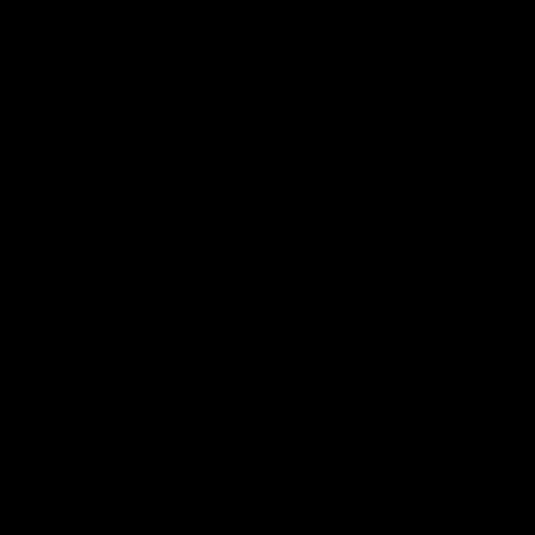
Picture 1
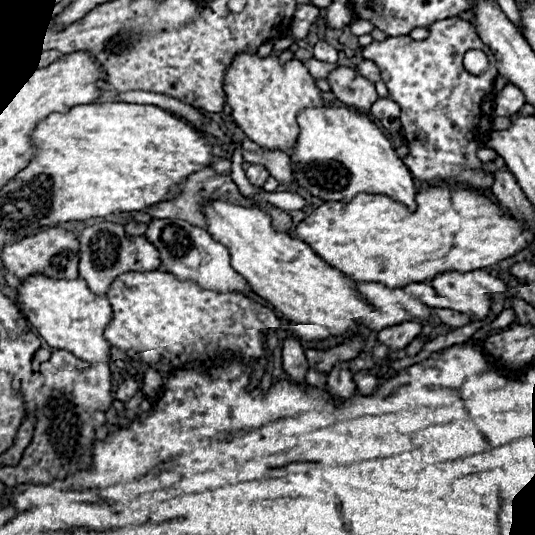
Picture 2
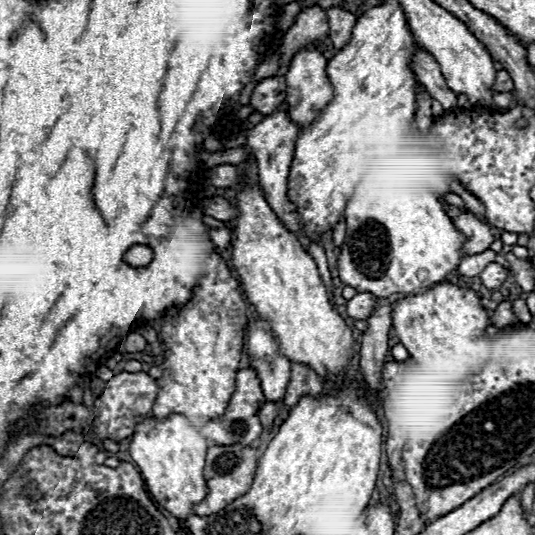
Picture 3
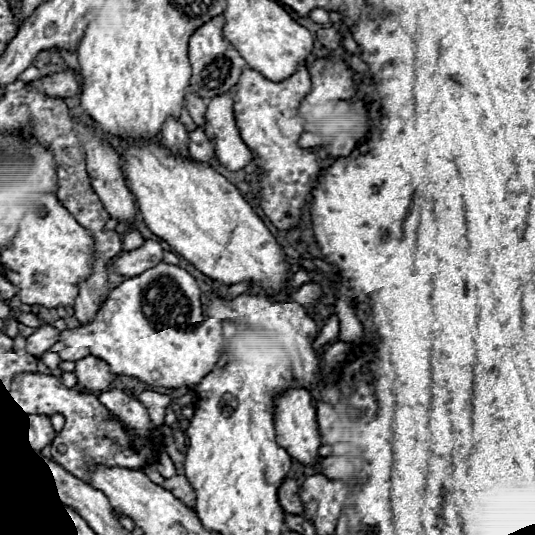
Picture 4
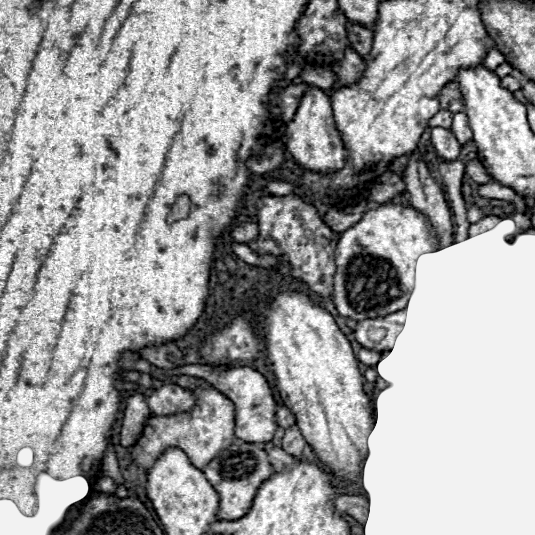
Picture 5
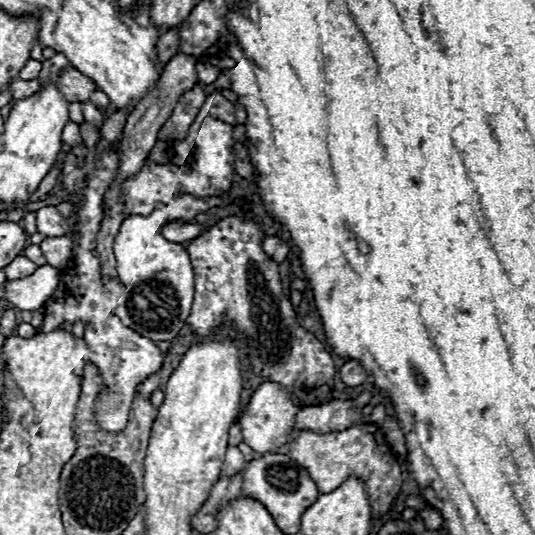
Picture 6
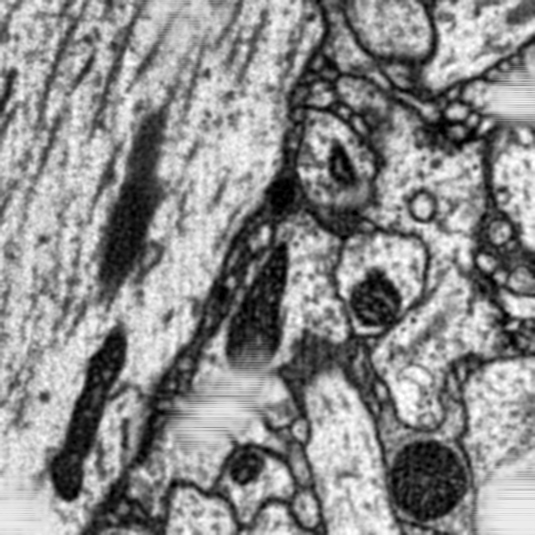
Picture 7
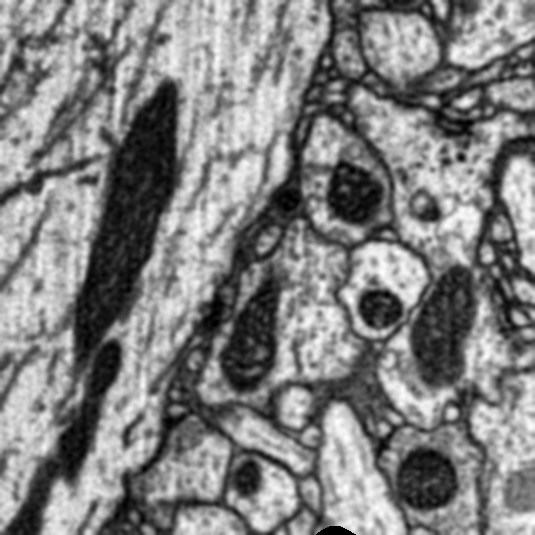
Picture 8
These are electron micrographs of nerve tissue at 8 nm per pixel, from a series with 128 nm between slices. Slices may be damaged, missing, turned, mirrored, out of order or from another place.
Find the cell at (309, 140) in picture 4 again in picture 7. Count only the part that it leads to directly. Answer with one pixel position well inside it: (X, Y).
(280, 406)

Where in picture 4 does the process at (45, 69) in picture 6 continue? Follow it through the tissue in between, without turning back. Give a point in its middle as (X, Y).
(165, 521)

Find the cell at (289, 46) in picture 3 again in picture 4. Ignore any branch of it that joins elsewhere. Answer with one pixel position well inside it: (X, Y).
(321, 498)

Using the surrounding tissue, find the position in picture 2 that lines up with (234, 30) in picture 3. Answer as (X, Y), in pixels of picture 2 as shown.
(483, 370)

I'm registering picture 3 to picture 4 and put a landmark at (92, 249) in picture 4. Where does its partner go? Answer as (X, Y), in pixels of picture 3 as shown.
(417, 340)

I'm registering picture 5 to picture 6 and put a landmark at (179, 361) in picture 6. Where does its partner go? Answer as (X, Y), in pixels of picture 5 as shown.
(348, 349)

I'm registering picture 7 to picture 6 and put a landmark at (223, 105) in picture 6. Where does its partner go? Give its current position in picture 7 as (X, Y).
(304, 93)

